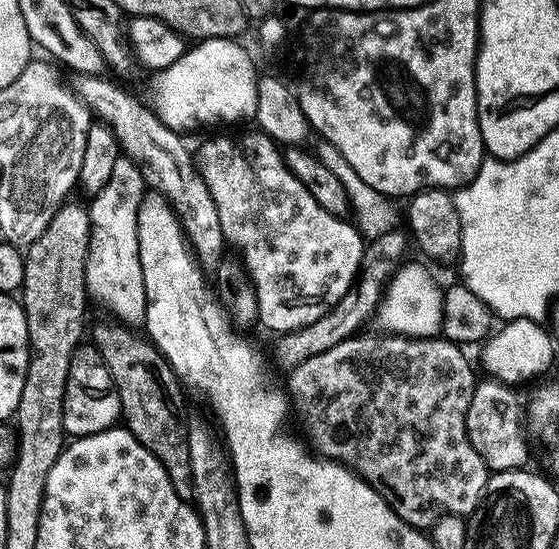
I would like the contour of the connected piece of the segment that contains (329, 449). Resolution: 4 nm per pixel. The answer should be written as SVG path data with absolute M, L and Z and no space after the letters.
M377 332L378 334L359 333L352 338L344 339L336 348L328 348L328 352L320 352L320 356L312 356L304 359L300 365L289 371L290 386L288 385L289 397L293 403L302 410L306 410L306 424L310 428L310 436L314 440L317 453L327 460L341 462L343 466L350 467L379 494L380 497L406 521L409 526L429 528L439 522L446 514L469 516L481 503L487 493L486 479L488 471L486 462L472 448L466 431L466 413L468 404L472 400L472 392L476 385L474 370L466 359L466 354L457 342L447 342L445 337L435 336L432 338L408 338L401 334L389 332Z

